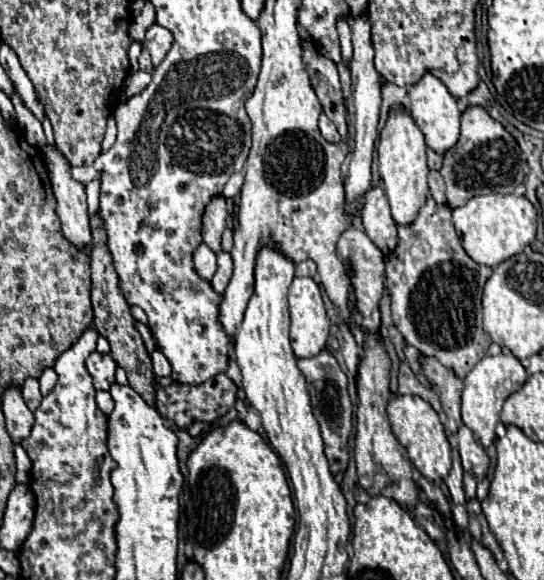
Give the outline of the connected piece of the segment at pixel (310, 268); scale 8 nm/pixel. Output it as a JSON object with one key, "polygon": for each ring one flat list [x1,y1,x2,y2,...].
{"polygon":[[304,260,300,264,296,264,296,276,310,276,316,280,316,264,312,260]]}

